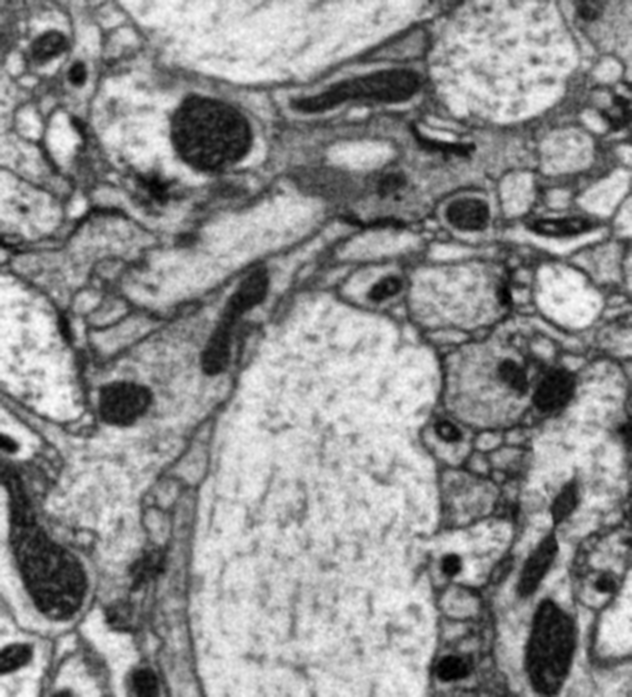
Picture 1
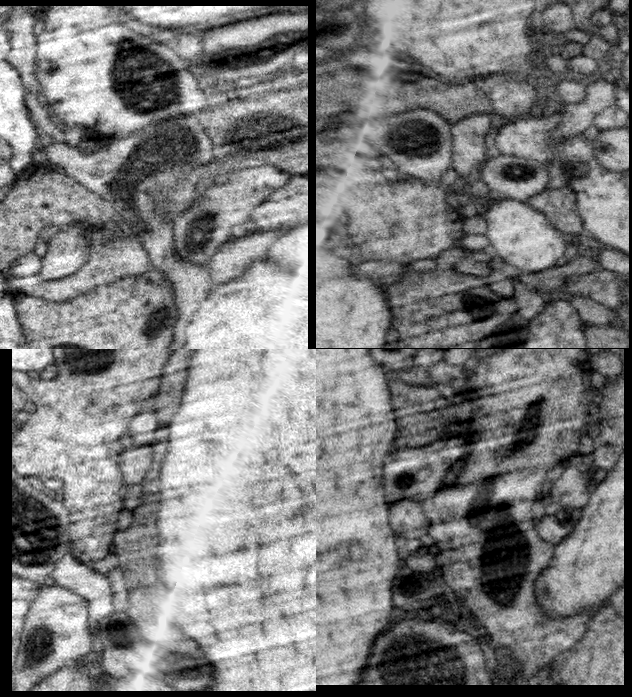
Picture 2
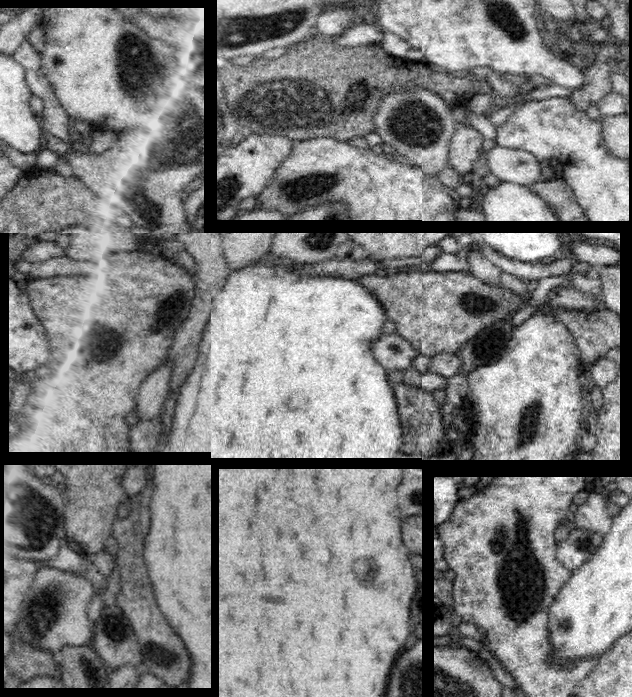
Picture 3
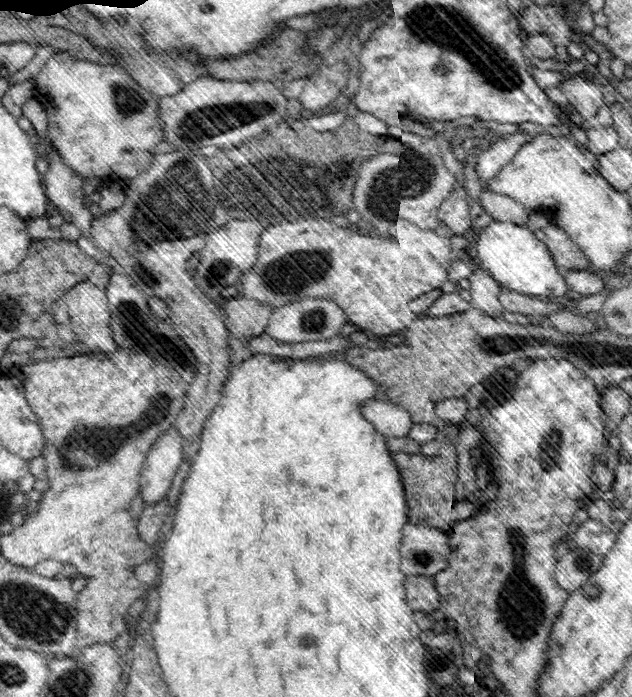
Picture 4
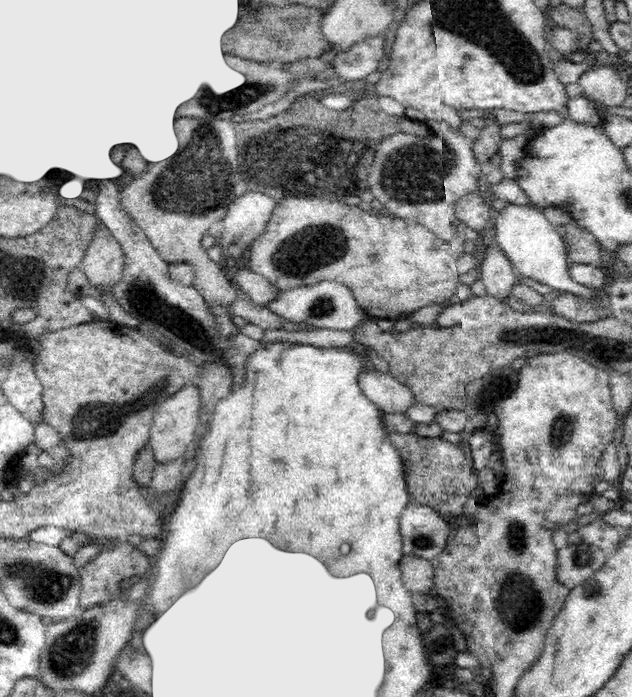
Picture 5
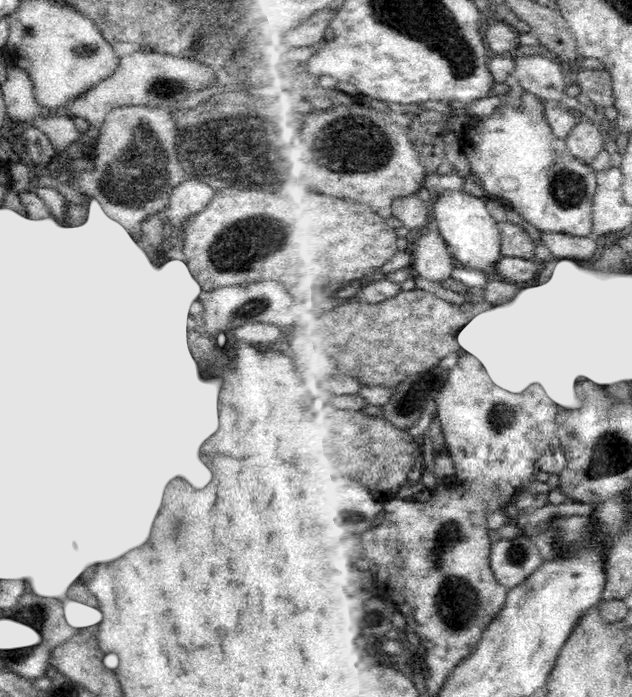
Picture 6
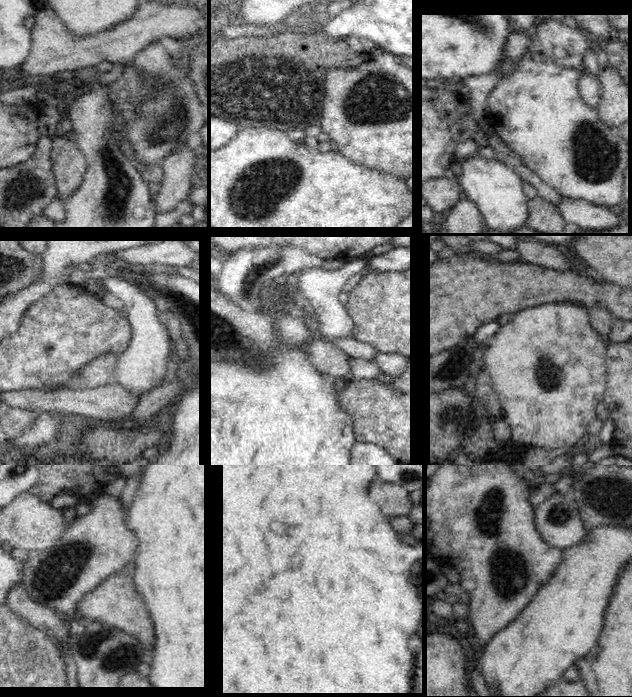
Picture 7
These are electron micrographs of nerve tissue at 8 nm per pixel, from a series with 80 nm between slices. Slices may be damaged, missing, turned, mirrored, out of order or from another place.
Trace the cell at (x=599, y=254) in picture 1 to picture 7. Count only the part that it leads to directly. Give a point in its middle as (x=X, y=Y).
(x=543, y=218)

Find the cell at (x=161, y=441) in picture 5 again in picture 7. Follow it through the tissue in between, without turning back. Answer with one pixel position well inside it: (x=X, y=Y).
(x=143, y=366)

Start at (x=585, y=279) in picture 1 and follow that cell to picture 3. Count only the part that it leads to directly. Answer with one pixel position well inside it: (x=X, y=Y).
(x=515, y=216)

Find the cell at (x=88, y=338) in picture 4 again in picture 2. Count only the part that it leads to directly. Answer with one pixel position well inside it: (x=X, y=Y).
(x=67, y=254)

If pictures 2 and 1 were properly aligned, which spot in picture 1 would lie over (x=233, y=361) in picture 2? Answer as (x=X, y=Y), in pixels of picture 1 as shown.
(x=265, y=421)

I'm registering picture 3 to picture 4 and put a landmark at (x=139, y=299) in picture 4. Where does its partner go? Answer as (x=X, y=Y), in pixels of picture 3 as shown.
(x=134, y=227)

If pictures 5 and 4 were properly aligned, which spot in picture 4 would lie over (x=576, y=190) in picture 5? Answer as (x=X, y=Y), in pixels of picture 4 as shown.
(x=558, y=197)

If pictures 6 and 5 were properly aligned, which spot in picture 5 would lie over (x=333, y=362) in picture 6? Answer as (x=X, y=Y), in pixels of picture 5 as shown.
(x=401, y=389)

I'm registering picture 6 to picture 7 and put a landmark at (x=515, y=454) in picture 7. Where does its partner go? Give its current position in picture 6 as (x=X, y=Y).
(x=465, y=490)

